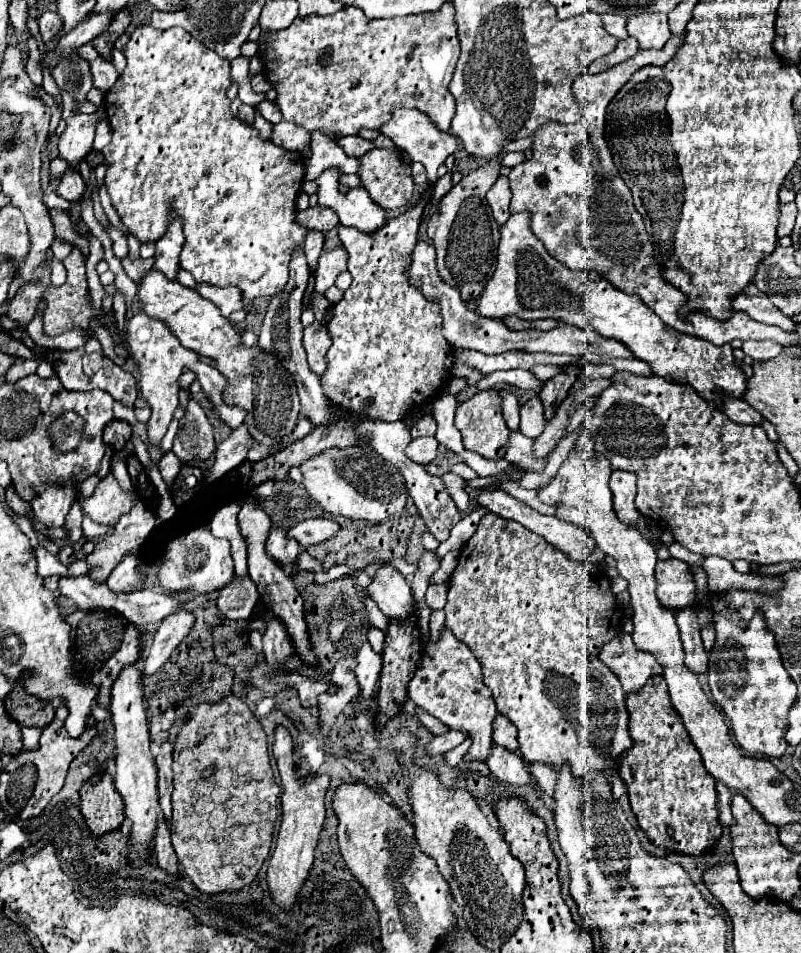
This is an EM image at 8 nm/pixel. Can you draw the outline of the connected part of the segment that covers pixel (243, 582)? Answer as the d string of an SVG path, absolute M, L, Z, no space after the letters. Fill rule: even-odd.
M249 575L235 576L234 579L219 591L217 607L227 619L247 619L253 613L253 607L259 599L257 587Z

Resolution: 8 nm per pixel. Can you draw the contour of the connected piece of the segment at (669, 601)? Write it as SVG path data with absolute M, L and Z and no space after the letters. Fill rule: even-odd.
M681 559L657 561L655 569L659 601L669 609L691 607L695 601L695 579L691 567Z

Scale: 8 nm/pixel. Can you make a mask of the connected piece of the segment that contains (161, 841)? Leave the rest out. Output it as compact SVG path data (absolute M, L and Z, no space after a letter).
M165 819L157 821L157 829L155 829L153 843L155 843L155 853L157 853L159 867L167 869L169 873L179 873L175 849L171 845L171 837L169 837L169 825L167 825Z

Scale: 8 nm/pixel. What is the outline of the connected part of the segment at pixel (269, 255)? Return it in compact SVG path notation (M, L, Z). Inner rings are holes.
M151 25L137 27L131 33L131 39L125 47L125 57L127 57L127 67L119 75L117 83L105 93L105 113L107 113L107 119L109 119L111 129L113 129L113 139L101 151L103 157L105 157L105 163L109 165L107 175L105 175L107 191L109 191L113 207L119 213L125 227L139 241L157 241L165 233L165 227L169 223L169 207L171 207L173 213L181 219L183 229L185 229L185 245L183 245L183 255L181 255L181 267L187 269L195 277L195 281L211 283L211 285L219 285L219 287L235 285L243 291L245 301L255 299L255 297L267 297L269 299L277 291L283 291L283 287L287 283L287 265L289 265L289 259L291 259L291 251L295 247L303 247L303 239L305 239L305 233L307 233L307 229L303 229L299 223L295 223L295 213L297 213L295 199L297 199L297 193L299 193L303 177L305 177L305 157L297 151L287 151L283 147L277 147L271 141L263 141L253 125L245 125L231 115L231 109L229 109L231 101L225 95L225 89L231 85L229 61L219 57L215 51L207 49L197 39L193 39L183 27L171 27L171 29L165 29L165 31L159 31Z

